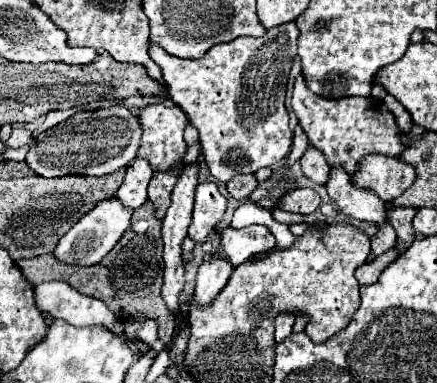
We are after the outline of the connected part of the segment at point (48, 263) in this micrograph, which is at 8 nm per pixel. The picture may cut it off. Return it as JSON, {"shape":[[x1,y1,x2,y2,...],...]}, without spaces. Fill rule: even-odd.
{"shape":[[146,201,140,209,134,211,132,225,138,221,146,221,144,233,124,233,124,237,118,241,118,245,104,257,102,263,94,267,78,267,58,261,54,255,40,255,36,259,24,259,18,263,22,273,32,285,38,285,42,281,64,281,78,289,84,295,96,297,104,301,118,321,128,321,130,317,142,315,146,319,154,319,158,323,158,339,162,343,170,343,174,335,174,315,168,311,160,287,162,287,162,275,164,275,164,261,162,261,162,237,160,227,162,223,154,217,154,207,150,201]]}

